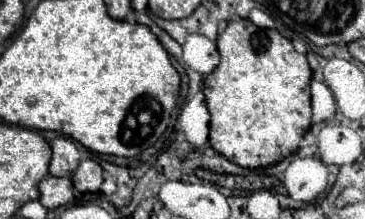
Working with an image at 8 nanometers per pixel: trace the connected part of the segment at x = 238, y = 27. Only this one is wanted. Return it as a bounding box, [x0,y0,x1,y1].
[203,18,311,166]

